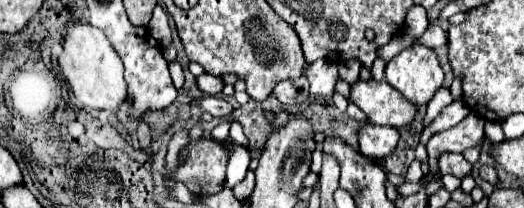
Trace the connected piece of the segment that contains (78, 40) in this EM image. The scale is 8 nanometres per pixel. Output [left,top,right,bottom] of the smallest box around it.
[58,23,128,113]

